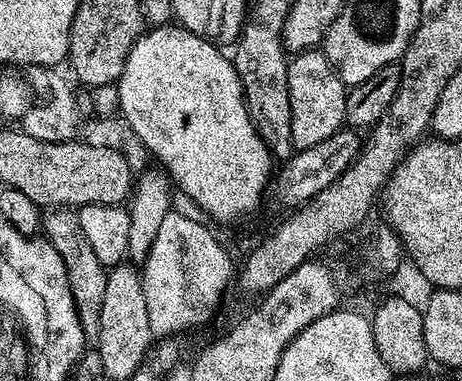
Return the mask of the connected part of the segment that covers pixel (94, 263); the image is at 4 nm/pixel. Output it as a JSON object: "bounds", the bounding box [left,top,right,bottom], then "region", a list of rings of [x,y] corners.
{"bounds":[40,207,107,340],"region":[[[59,207],[42,214],[40,230],[66,265],[67,281],[73,294],[71,307],[72,310],[77,310],[76,322],[85,331],[86,340],[96,340],[99,333],[99,313],[103,310],[103,293],[107,289],[107,268],[101,264],[99,257],[95,257],[91,245],[87,245],[87,237],[83,237],[83,229],[79,229],[76,210]]]}

